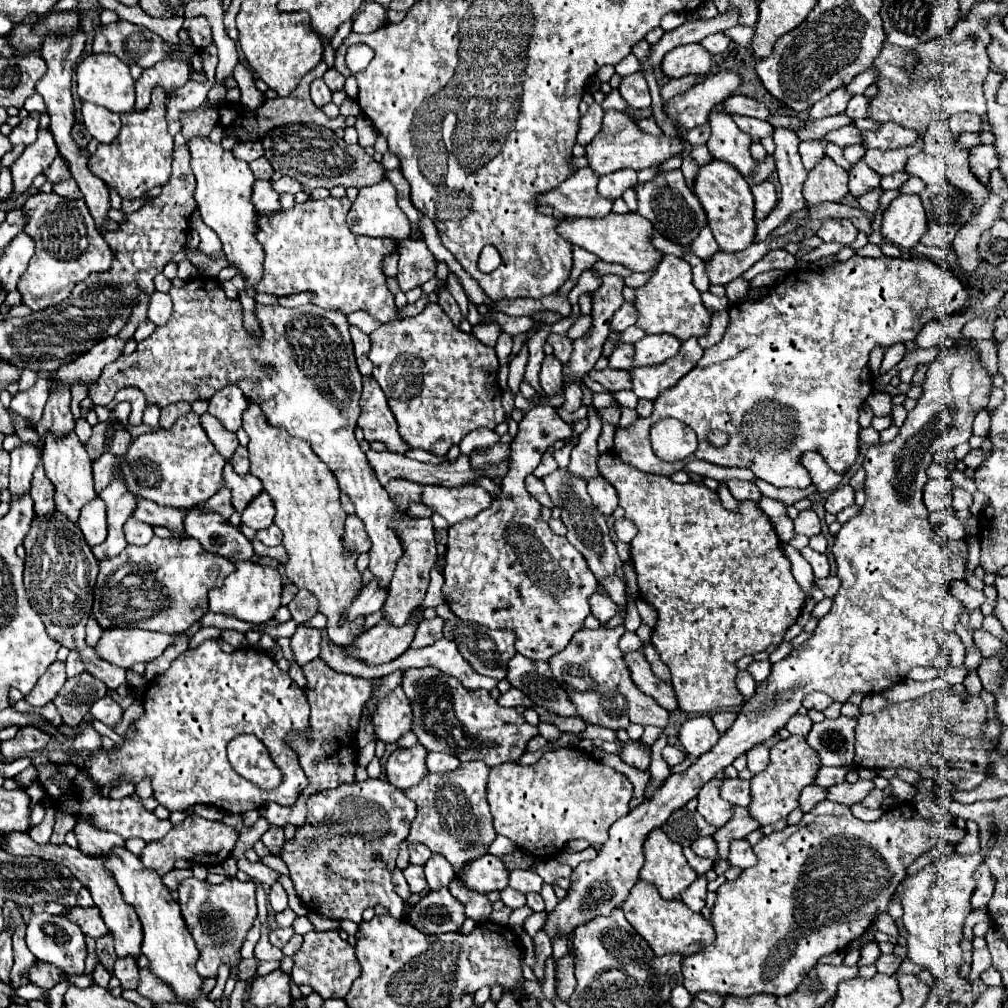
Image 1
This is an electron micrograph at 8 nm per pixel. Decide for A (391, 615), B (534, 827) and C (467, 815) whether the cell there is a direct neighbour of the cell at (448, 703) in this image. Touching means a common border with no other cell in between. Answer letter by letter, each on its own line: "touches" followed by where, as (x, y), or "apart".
A: apart
B: touches (502, 763)
C: touches (479, 761)

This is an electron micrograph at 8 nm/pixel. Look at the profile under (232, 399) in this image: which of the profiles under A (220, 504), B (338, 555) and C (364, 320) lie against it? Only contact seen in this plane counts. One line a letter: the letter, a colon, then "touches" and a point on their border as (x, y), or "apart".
A: apart
B: touches (244, 412)
C: apart

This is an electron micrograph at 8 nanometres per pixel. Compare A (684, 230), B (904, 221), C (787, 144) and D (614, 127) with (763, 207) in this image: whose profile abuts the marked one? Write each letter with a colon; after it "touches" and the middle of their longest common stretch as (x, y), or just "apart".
A: apart
B: apart
C: touches (771, 212)
D: apart

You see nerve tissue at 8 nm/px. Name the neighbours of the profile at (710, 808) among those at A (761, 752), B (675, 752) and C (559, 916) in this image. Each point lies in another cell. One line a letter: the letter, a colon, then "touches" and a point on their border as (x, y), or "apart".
A: apart
B: apart
C: touches (704, 785)

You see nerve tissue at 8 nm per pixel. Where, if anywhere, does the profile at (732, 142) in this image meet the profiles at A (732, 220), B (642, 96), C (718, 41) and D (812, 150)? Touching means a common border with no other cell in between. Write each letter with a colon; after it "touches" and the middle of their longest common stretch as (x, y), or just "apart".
A: touches (731, 165)
B: apart
C: apart
D: apart

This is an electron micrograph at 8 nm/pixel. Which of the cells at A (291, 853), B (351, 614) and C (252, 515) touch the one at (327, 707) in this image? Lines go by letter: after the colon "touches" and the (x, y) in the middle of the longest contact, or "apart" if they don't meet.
A: touches (320, 792)
B: apart
C: apart

